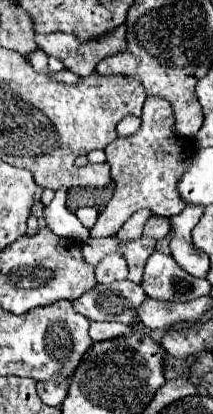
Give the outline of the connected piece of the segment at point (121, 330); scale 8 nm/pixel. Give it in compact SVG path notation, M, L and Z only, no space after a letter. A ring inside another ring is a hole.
M90 323L90 337L92 341L108 341L108 339L116 339L116 337L124 337L124 335L132 335L132 327L122 325L122 323Z

